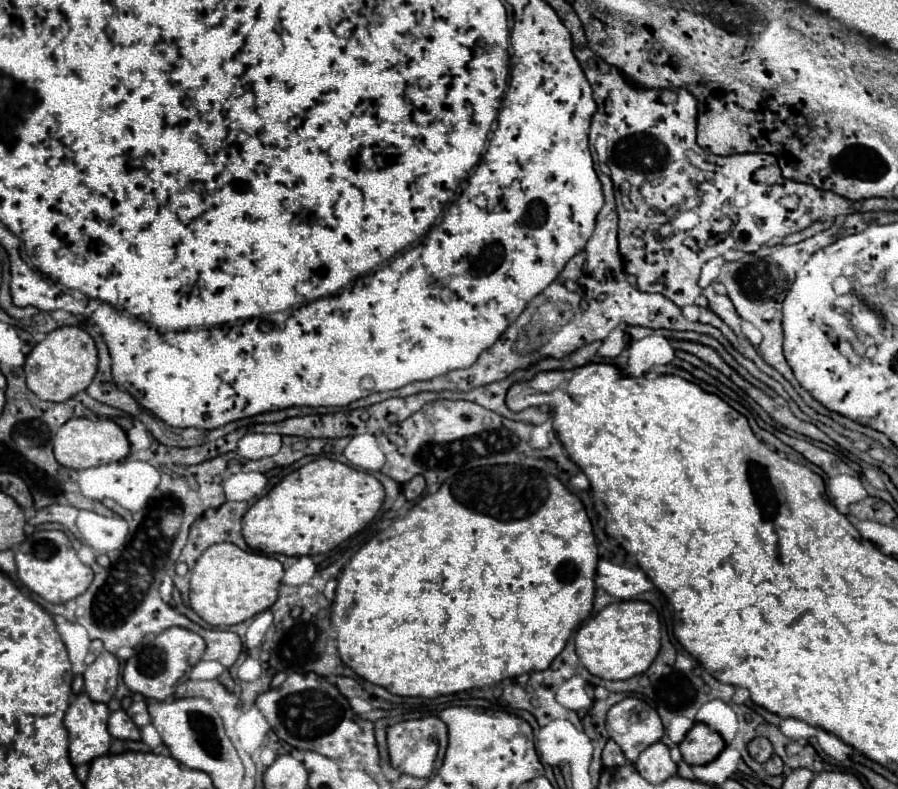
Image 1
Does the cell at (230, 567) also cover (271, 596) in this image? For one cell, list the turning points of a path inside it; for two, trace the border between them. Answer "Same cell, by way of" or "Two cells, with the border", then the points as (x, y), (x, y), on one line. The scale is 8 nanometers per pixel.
Same cell, by way of (249, 582)

